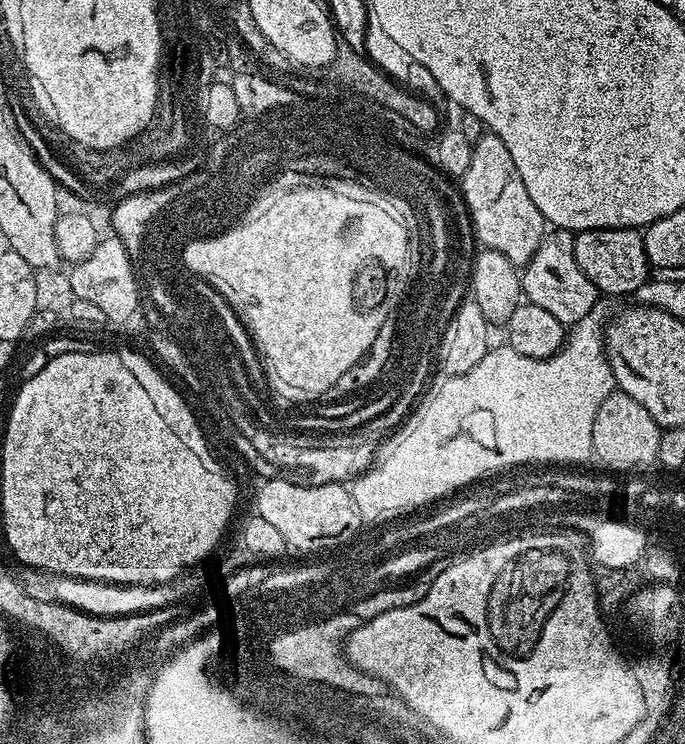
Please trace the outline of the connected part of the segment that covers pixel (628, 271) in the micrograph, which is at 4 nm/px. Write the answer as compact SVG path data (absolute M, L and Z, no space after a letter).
M591 228L575 233L574 258L582 266L582 274L594 282L597 293L631 297L649 279L643 235L634 228Z

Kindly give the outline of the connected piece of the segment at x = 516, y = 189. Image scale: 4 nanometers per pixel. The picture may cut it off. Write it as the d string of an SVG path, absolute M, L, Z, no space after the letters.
M485 131L482 138L472 145L470 170L462 178L462 195L472 219L475 239L489 251L502 254L517 268L528 264L542 242L546 231L544 215L534 206L530 194L526 194L526 182L506 150L506 142L492 132Z

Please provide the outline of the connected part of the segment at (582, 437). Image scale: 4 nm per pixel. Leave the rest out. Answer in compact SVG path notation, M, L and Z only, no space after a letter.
M600 306L593 308L590 314L586 314L586 318L582 318L576 324L571 325L567 329L564 345L550 358L545 360L526 358L526 354L518 354L510 347L501 346L501 348L496 348L496 346L492 346L489 347L487 354L482 358L482 362L478 362L478 366L474 366L474 370L466 370L466 374L458 374L457 376L441 375L440 380L434 381L429 386L428 393L420 400L420 405L417 408L415 405L409 411L404 423L384 441L382 447L377 451L371 468L367 468L355 480L351 481L352 497L360 500L360 512L364 512L369 518L381 516L382 514L399 513L400 511L412 514L416 512L415 508L420 508L423 504L433 503L432 505L435 505L437 502L451 497L453 495L451 492L455 488L465 487L464 489L467 489L493 474L500 474L505 470L515 469L517 466L580 466L584 459L589 459L592 456L594 414L598 414L598 406L602 406L602 402L616 388L616 379L610 370L610 362L604 352L602 343L606 327L606 315L604 316L602 308Z

